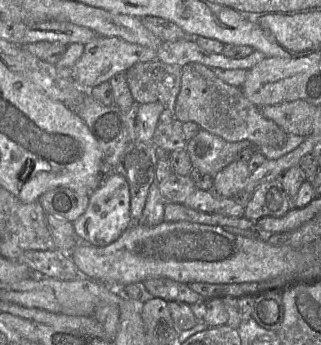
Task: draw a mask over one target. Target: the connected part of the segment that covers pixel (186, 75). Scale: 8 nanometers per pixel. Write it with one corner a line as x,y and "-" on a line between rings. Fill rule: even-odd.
200,63
181,67
181,86
174,108
174,118
180,122
195,122
201,129
228,142
250,141
259,147
282,147
288,134
275,122
265,118
259,107
250,102
240,87
222,81
214,70

